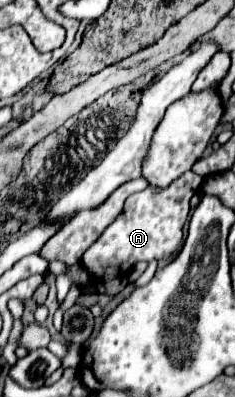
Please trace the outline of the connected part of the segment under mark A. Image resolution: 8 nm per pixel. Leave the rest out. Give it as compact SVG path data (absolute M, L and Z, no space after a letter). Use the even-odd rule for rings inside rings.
M187 171L167 187L147 187L127 197L123 213L85 251L81 265L97 281L109 281L119 275L125 277L129 269L139 261L171 261L183 245L183 225L189 217L189 201L201 183L201 175Z

